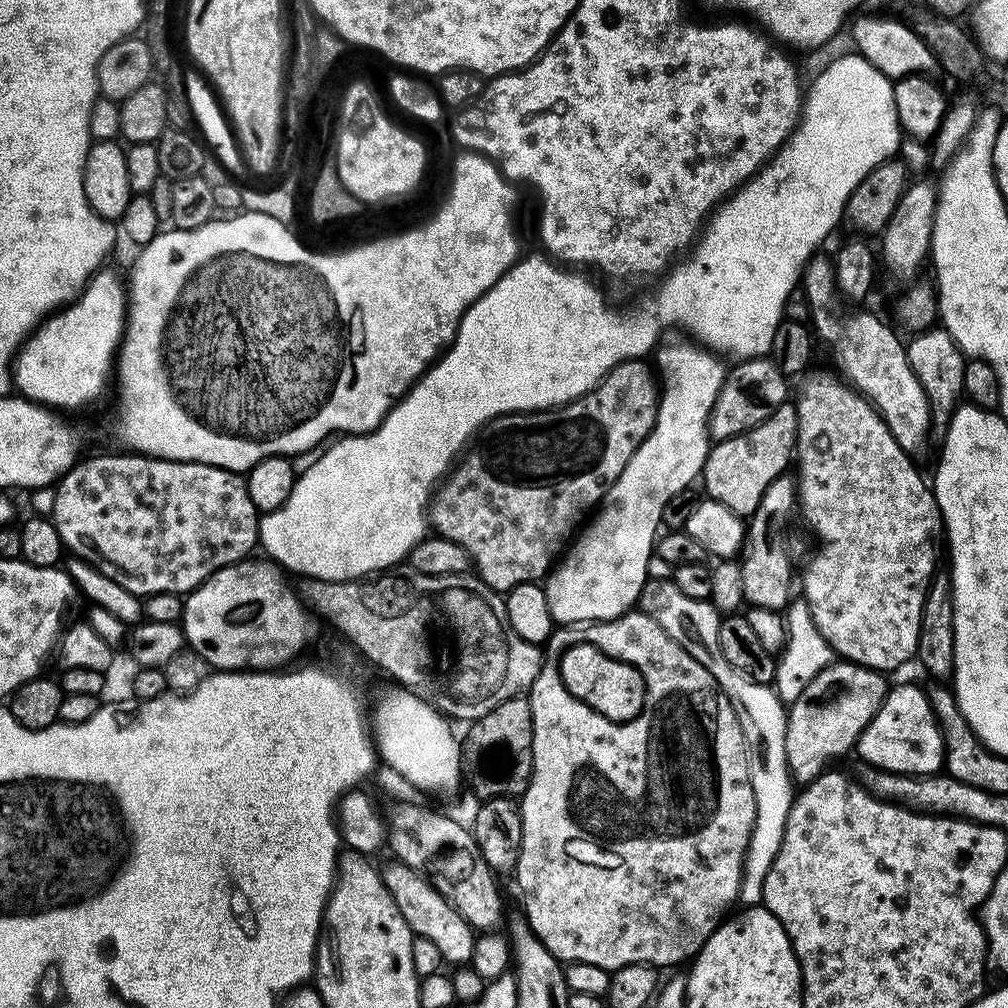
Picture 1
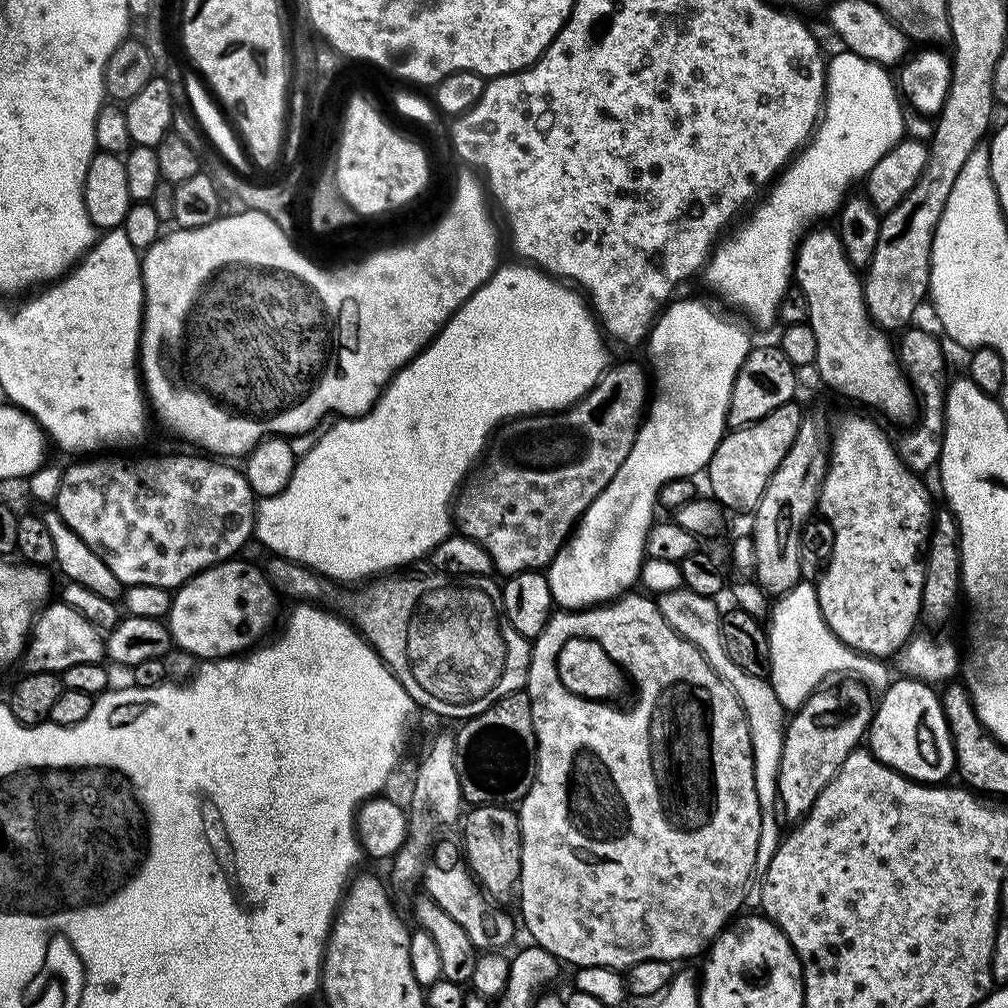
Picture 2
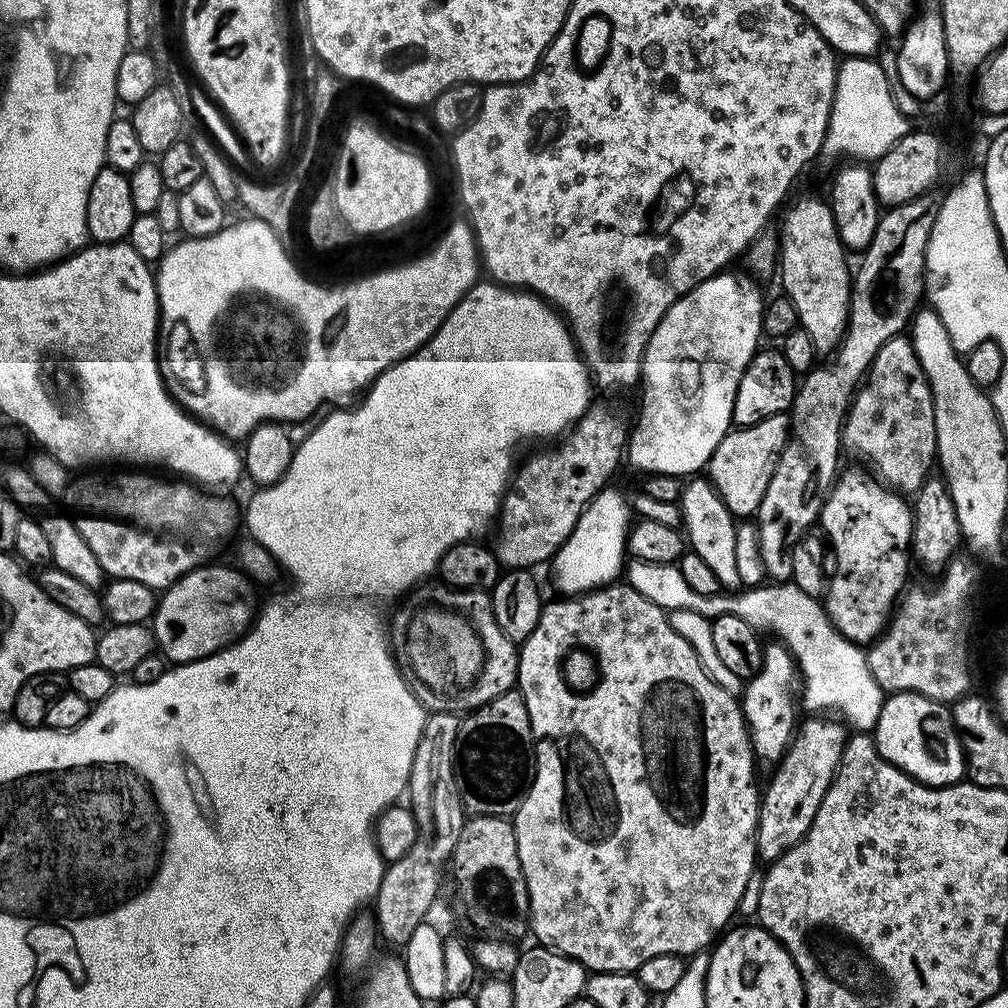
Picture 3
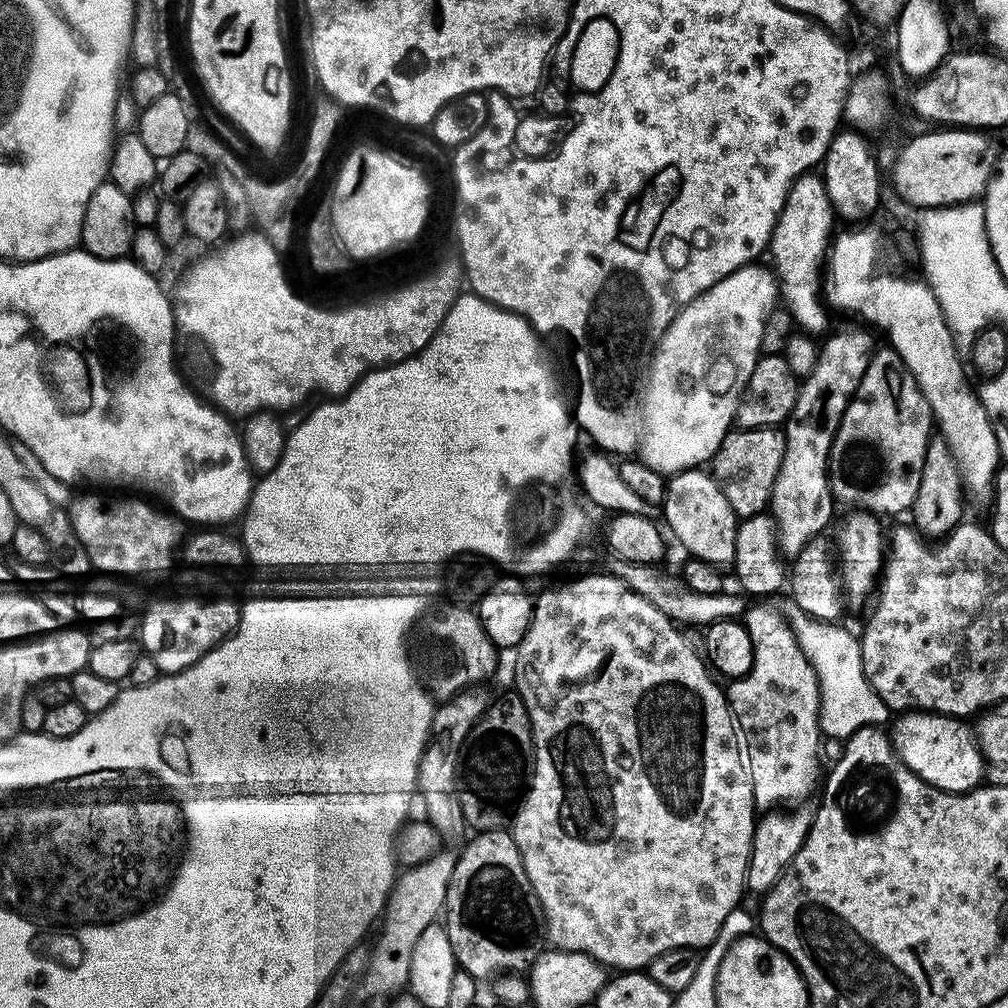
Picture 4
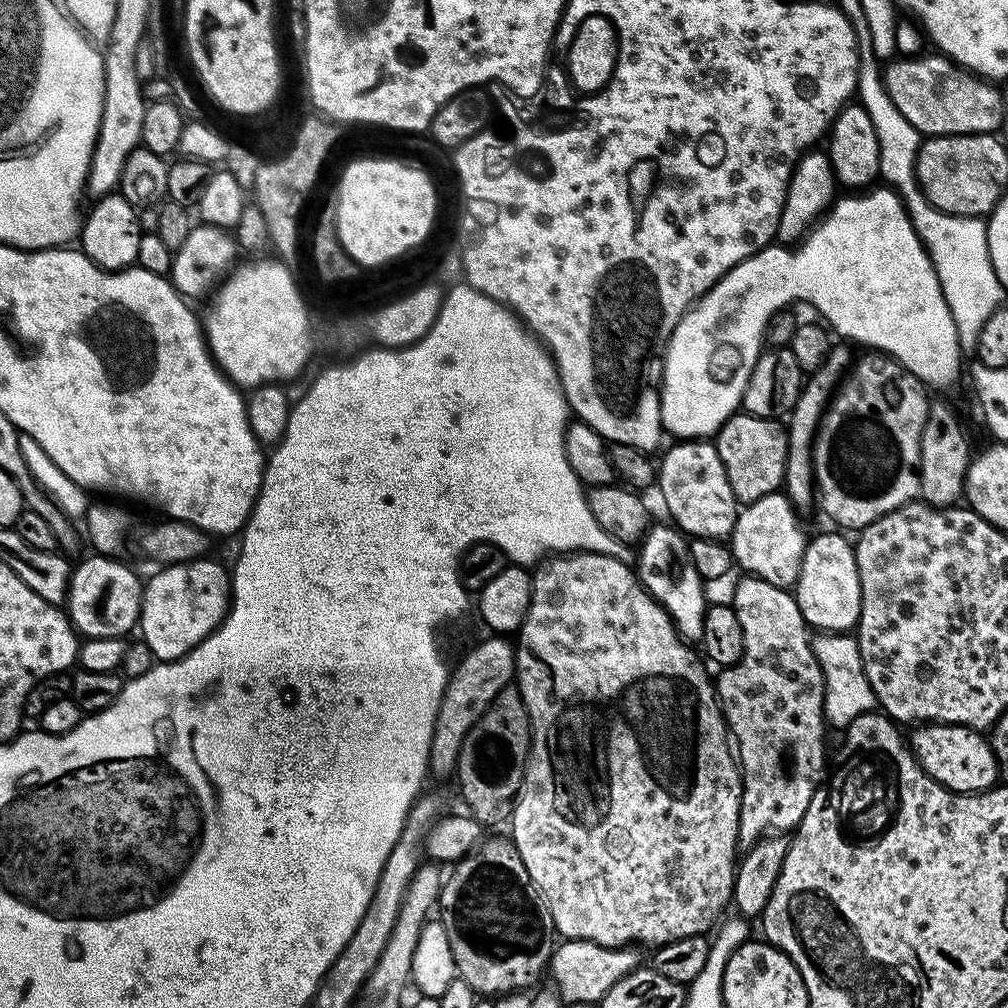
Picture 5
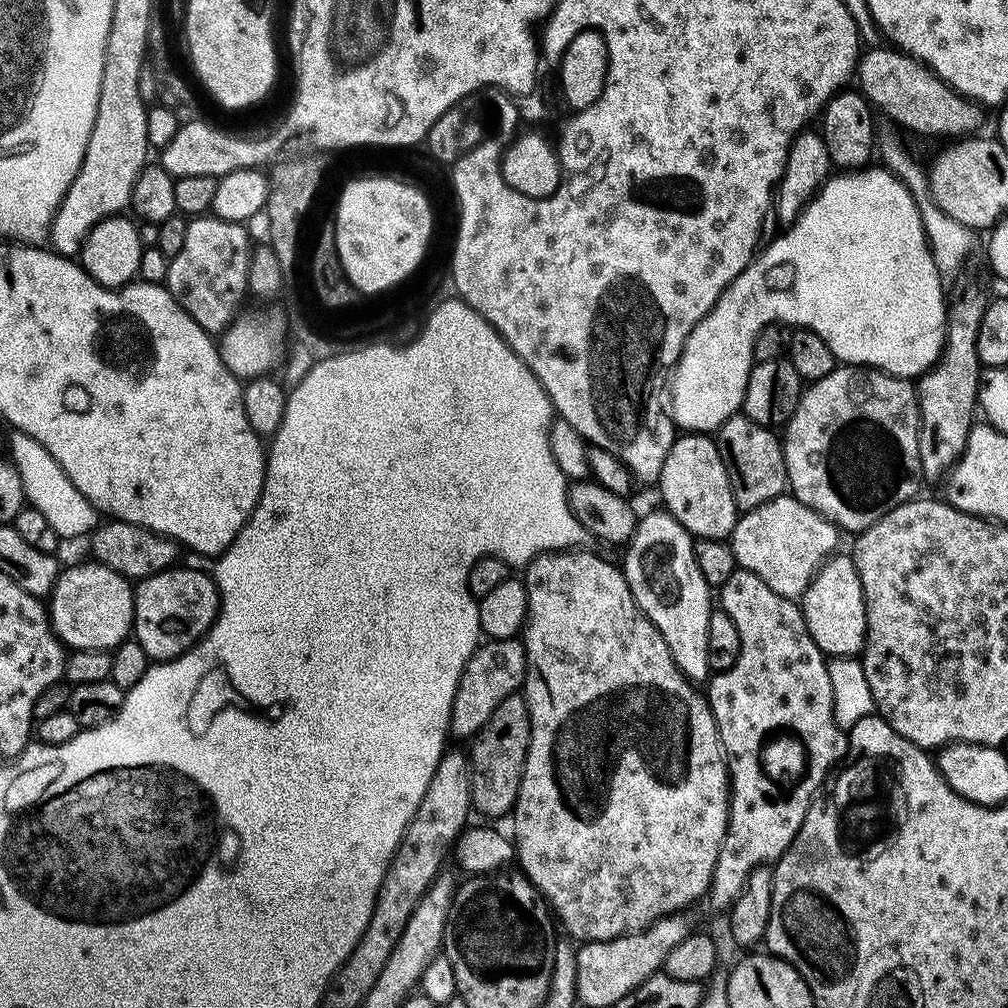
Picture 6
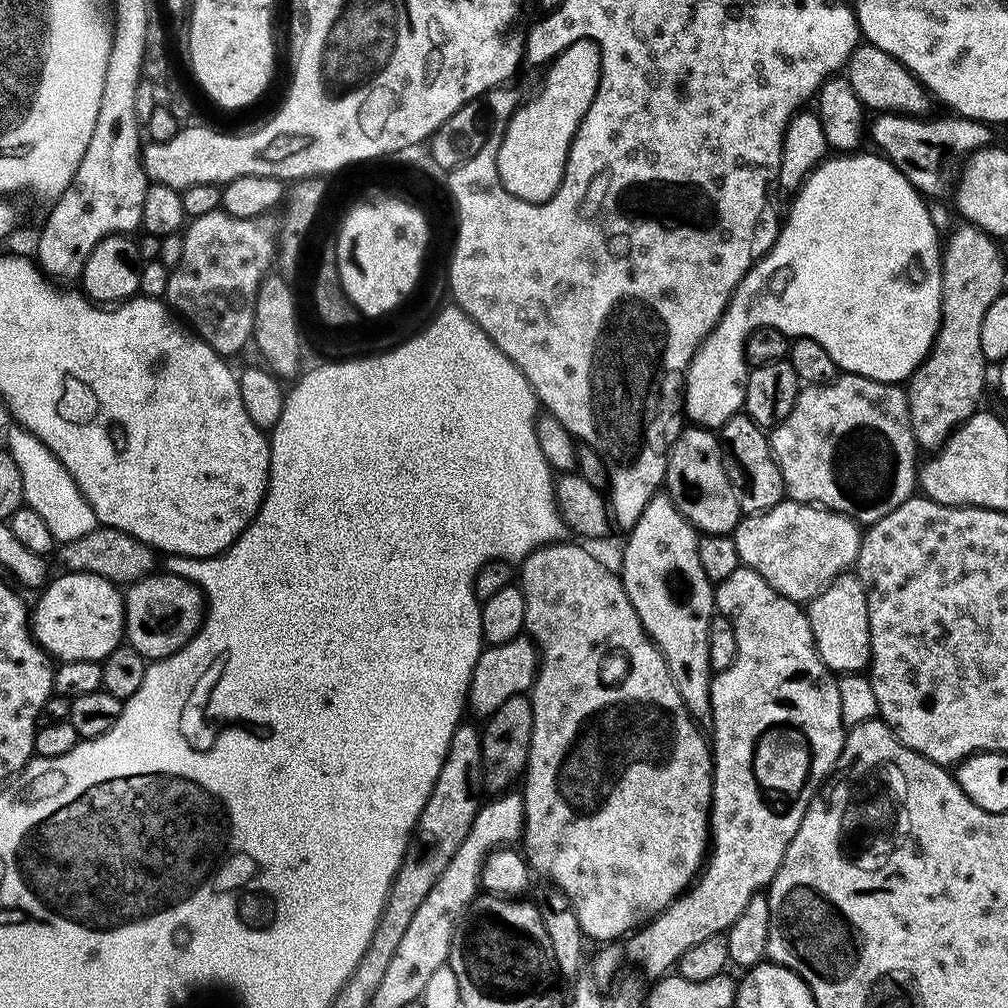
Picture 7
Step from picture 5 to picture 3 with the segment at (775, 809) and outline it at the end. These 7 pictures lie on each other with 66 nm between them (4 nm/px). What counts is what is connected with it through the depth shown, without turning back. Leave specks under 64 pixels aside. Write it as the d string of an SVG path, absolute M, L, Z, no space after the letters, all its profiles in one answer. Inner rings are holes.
M769 643L764 650L764 664L760 673L747 681L742 692L744 722L748 726L753 753L759 759L761 756L764 760L779 762L791 749L798 732L795 704L798 704L797 663L784 644Z

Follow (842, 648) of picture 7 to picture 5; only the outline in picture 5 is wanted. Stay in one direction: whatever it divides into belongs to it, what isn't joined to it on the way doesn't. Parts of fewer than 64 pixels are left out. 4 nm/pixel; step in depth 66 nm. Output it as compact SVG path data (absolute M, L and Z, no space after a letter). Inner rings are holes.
M826 532L805 545L802 566L792 593L798 608L809 627L826 634L844 634L855 629L861 616L861 582L858 578L855 547L842 536L843 533Z

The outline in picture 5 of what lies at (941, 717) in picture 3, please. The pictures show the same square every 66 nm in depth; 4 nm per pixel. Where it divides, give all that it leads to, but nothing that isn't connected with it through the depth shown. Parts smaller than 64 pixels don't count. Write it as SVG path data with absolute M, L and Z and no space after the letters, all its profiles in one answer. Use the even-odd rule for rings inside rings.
M930 724L917 727L910 736L910 747L917 762L938 781L943 788L952 792L975 794L987 792L998 784L996 756L992 753L991 743L984 740L979 731L964 728L961 724Z

